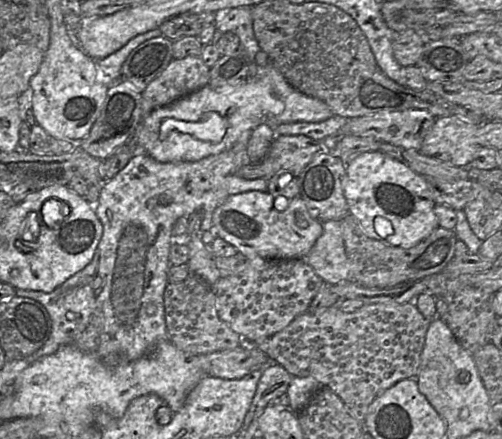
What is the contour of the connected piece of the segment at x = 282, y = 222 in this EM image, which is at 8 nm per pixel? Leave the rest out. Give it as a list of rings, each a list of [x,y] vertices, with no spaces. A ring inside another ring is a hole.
[[[260,191],[231,195],[212,213],[212,230],[216,236],[234,246],[238,254],[246,259],[255,257],[265,259],[305,259],[323,232],[322,222],[310,215],[300,197],[290,200],[284,211],[275,209],[274,200],[270,193]]]

